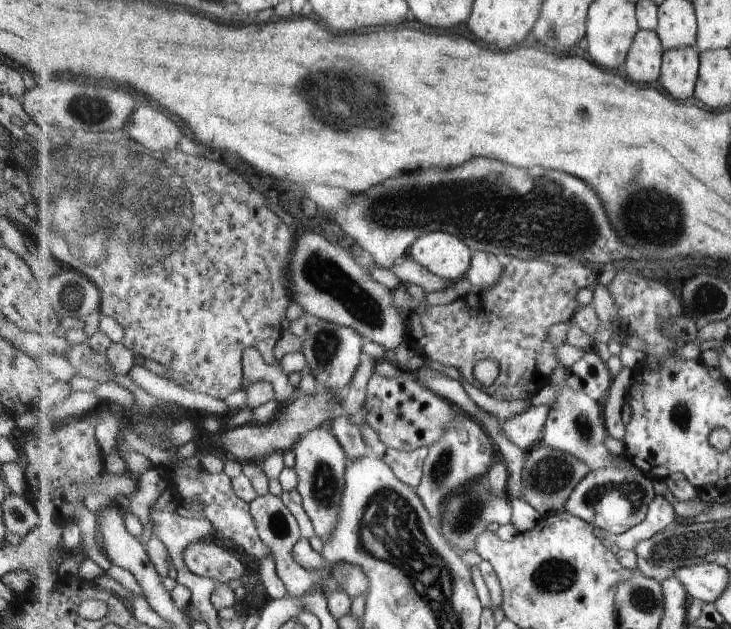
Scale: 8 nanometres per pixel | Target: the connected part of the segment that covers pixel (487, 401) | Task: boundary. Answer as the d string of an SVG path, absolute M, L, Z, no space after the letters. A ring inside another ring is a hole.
M466 380L465 384L462 382L460 386L465 388L465 392L469 394L469 398L471 398L479 408L495 416L501 425L509 418L525 412L526 409L532 405L531 400L528 399L497 400L487 395L483 390L471 385Z

